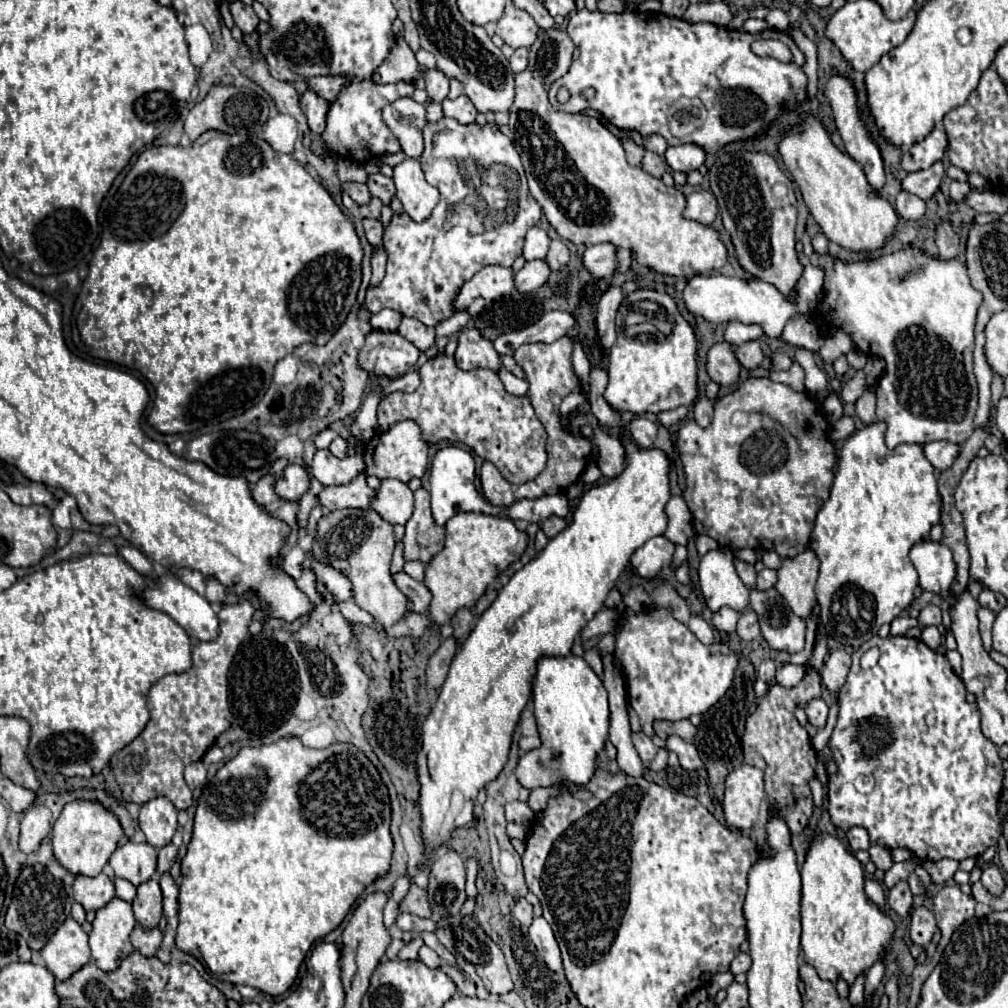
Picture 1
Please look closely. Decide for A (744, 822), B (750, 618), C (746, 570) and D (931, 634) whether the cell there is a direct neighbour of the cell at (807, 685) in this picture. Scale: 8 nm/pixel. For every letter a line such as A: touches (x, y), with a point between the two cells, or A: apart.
A: touches (762, 772)
B: apart
C: apart
D: apart

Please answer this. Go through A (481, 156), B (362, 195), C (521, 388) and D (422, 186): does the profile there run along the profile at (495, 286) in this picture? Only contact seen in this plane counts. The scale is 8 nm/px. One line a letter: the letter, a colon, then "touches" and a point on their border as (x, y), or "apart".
A: touches (472, 277)
B: apart
C: apart
D: apart

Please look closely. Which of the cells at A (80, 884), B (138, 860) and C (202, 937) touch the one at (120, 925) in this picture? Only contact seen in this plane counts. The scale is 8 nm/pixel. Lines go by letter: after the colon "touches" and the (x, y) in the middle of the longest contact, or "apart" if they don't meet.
A: touches (106, 904)
B: apart
C: apart

